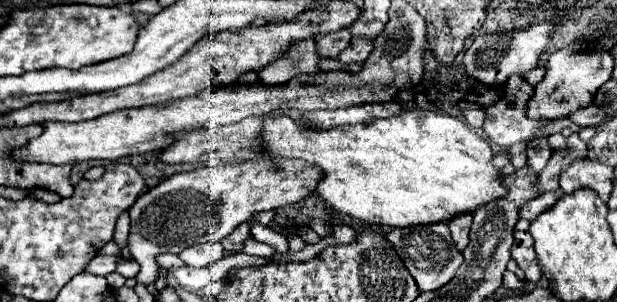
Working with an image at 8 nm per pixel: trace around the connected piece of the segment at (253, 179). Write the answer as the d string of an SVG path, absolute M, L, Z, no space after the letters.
M268 159L232 161L216 167L202 167L188 173L176 173L156 187L148 189L128 209L132 229L128 235L128 251L140 263L138 283L148 285L156 281L156 257L160 253L180 253L186 247L222 241L240 223L250 221L260 211L284 207L308 197L322 171L300 159L282 159L274 167Z

